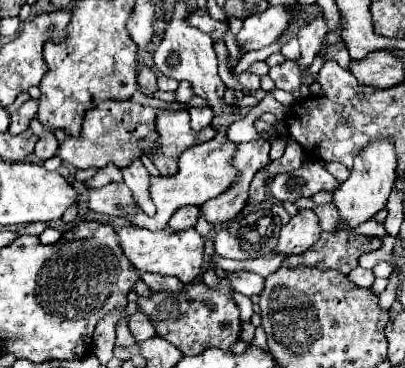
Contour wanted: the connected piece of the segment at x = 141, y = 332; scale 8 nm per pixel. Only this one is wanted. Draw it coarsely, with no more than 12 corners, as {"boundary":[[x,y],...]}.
{"boundary":[[142,312],[128,326],[138,342],[156,336],[154,324]]}

